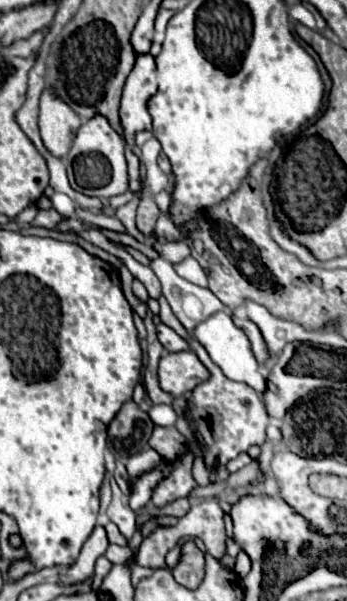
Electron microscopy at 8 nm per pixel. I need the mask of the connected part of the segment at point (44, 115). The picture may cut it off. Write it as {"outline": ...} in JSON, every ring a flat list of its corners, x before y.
{"outline":[[45,87,39,103,39,129,45,147,53,155,65,157,79,127,79,115,75,115,75,111,55,95,53,87]]}

